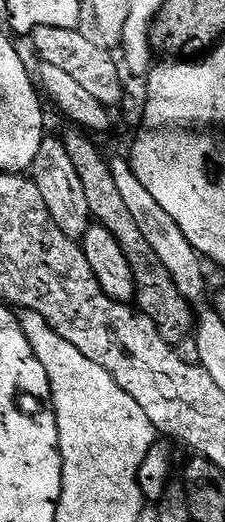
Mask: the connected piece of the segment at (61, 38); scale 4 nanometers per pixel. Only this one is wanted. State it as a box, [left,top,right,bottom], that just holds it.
[32,27,123,108]

